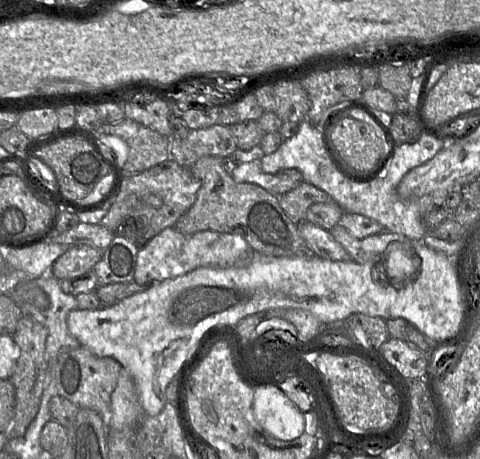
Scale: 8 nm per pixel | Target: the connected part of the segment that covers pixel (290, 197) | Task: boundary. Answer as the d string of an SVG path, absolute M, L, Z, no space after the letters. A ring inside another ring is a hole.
M305 181L279 196L279 199L282 209L295 223L305 221L306 212L311 205L332 201L326 192Z

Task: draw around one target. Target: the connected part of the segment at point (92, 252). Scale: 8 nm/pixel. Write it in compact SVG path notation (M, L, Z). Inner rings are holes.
M87 245L71 246L51 266L53 277L61 281L91 271L102 259L103 251Z

